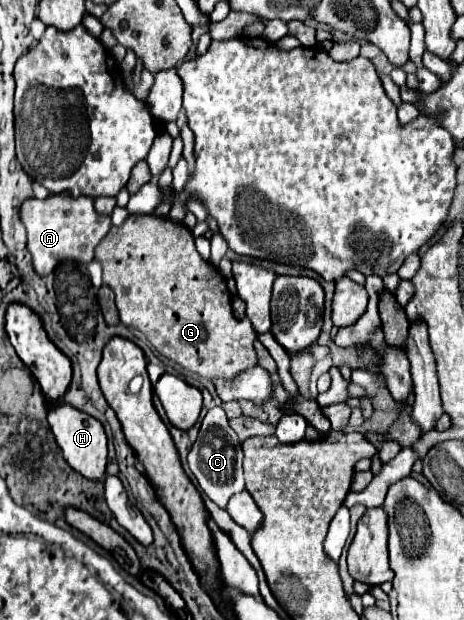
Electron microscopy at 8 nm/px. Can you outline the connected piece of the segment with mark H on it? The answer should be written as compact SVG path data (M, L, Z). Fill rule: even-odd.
M54 402L48 408L48 422L56 436L58 446L62 448L66 462L74 470L78 470L82 476L86 476L90 480L102 480L104 470L106 470L106 456L108 456L108 450L106 450L108 440L106 440L102 422L98 422L90 414L74 408L72 404L66 404L66 402Z

